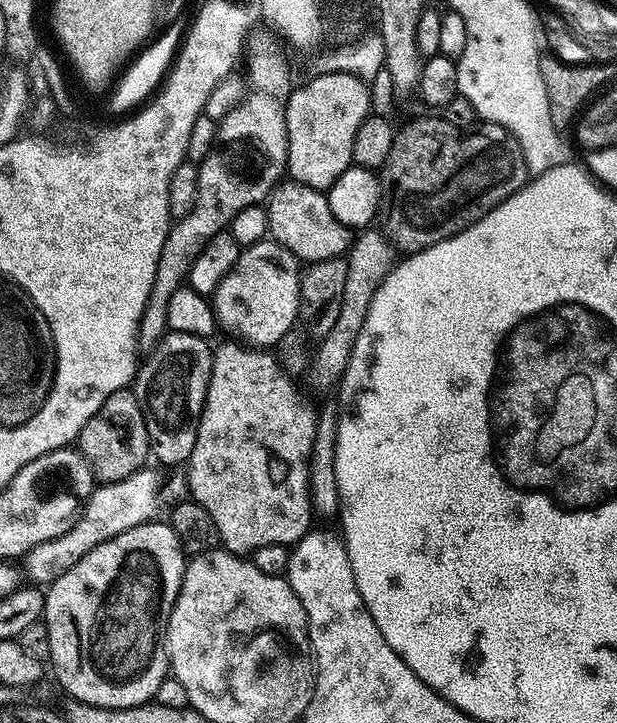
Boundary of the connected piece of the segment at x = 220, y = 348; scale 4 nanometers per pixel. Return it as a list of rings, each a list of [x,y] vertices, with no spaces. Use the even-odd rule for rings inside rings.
[[[236,342],[215,345],[206,402],[186,471],[191,499],[198,501],[206,514],[214,518],[224,551],[251,554],[258,546],[295,545],[313,527],[308,472],[316,438],[318,408],[292,381],[293,373],[273,353],[273,357],[268,353],[271,351]]]

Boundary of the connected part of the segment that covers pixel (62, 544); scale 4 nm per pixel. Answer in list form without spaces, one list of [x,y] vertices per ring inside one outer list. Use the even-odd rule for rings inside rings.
[[[143,466],[129,477],[120,481],[101,483],[92,493],[91,500],[84,505],[79,516],[72,521],[72,528],[66,534],[58,534],[58,538],[50,538],[50,542],[38,542],[34,550],[26,557],[28,568],[47,586],[58,579],[70,566],[82,562],[94,546],[102,546],[110,538],[122,534],[139,524],[147,524],[157,519],[156,511],[160,508],[160,476],[151,466]]]

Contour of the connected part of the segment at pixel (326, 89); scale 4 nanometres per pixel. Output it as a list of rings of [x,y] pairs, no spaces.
[[[333,70],[313,75],[288,95],[284,121],[288,131],[287,175],[300,184],[327,190],[346,169],[353,167],[354,134],[372,112],[369,85],[355,71]]]

